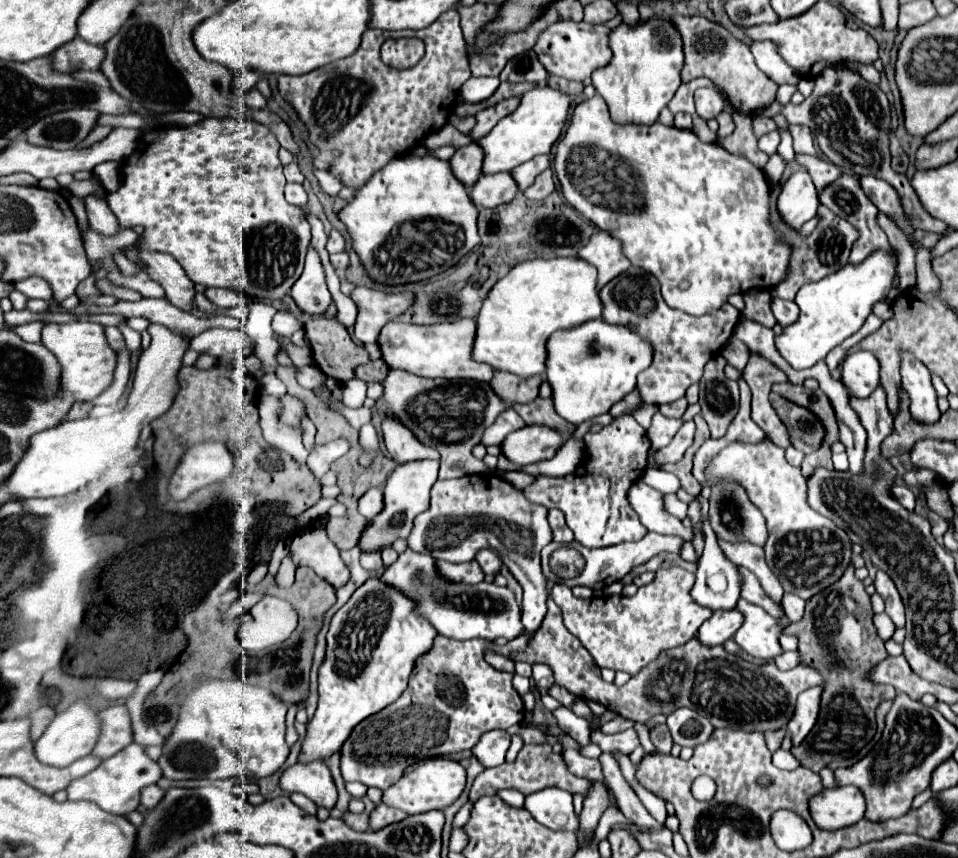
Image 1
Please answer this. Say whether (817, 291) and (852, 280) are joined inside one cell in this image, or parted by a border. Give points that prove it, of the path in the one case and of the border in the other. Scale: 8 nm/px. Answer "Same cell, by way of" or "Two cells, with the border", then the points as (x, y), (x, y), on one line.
Same cell, by way of (834, 285)

